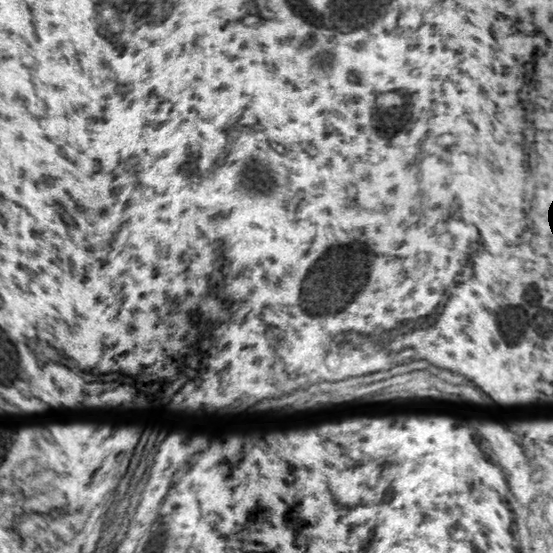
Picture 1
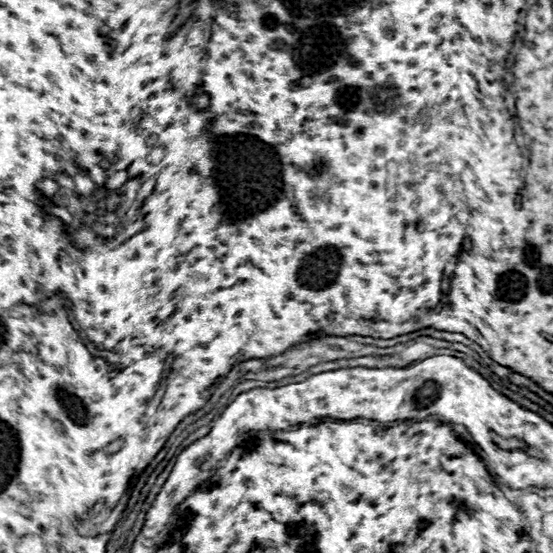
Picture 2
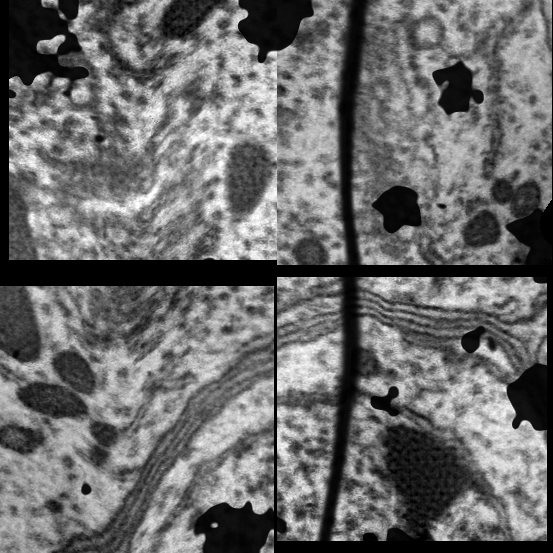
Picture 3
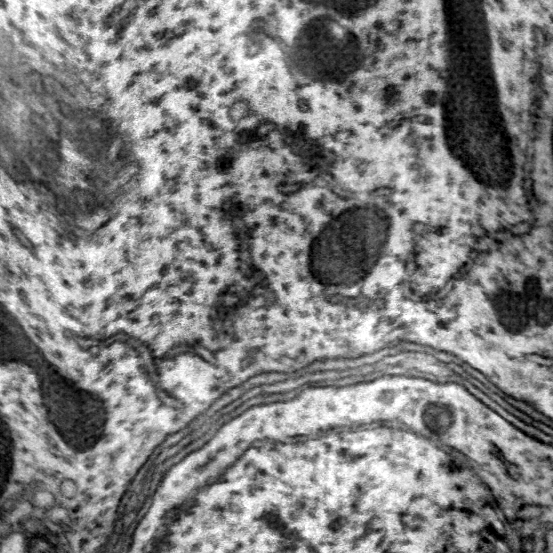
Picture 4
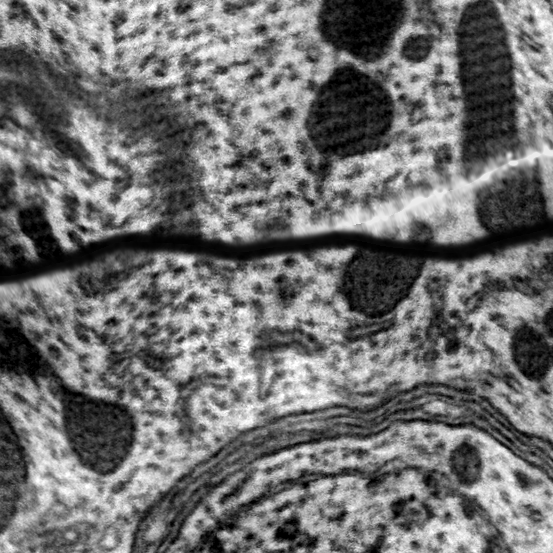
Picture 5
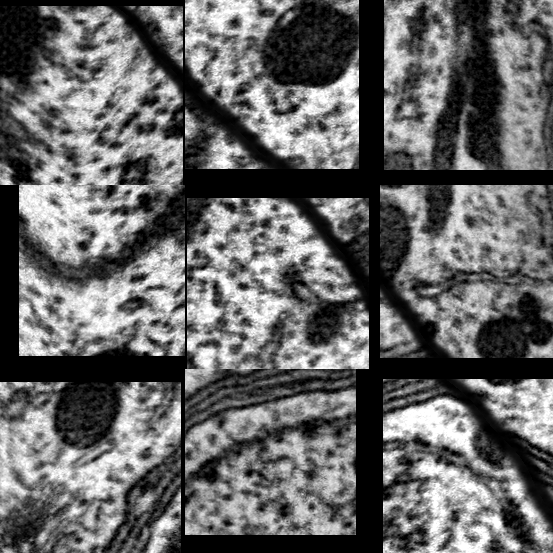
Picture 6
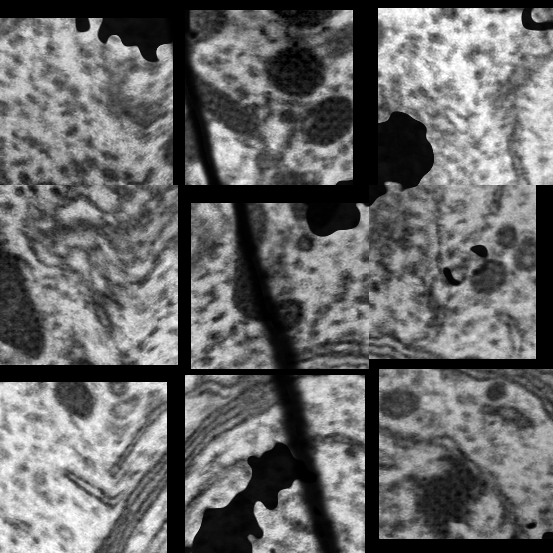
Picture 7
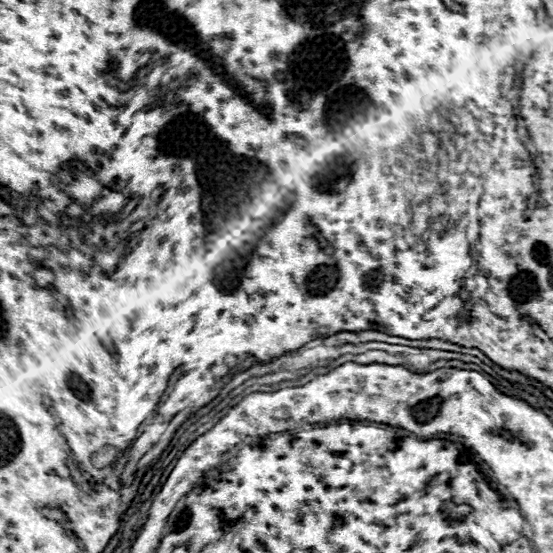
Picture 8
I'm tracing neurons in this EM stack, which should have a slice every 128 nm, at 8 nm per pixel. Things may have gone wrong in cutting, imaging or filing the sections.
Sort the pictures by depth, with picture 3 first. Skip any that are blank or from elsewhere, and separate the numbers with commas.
3, 7, 8, 2, 1, 4, 5, 6

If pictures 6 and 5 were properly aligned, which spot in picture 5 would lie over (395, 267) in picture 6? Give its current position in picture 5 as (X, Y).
(423, 289)

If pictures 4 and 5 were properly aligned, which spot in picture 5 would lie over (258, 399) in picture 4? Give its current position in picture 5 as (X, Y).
(279, 433)

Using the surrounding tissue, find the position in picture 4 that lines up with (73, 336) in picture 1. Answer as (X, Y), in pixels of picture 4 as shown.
(73, 310)

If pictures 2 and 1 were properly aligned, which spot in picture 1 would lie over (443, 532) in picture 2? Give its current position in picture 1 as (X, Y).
(436, 517)

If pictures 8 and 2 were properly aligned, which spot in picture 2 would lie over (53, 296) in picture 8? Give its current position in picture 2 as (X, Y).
(61, 293)

